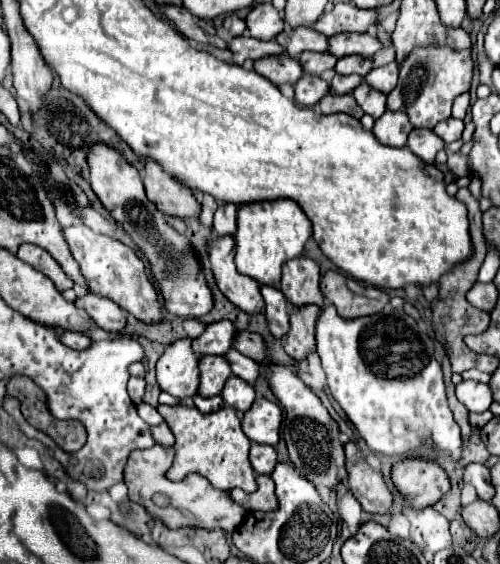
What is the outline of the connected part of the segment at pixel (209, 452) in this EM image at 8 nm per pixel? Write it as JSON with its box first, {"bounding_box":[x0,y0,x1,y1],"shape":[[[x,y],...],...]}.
{"bounding_box":[157,406,255,492],"shape":[[[157,406],[159,414],[169,424],[171,432],[175,434],[175,462],[167,474],[171,480],[181,480],[191,472],[205,476],[215,488],[231,492],[233,488],[241,488],[245,492],[255,492],[255,470],[249,464],[249,448],[251,442],[241,430],[241,420],[237,412],[229,406],[221,408],[219,412],[203,414],[197,408],[189,406]]]}

